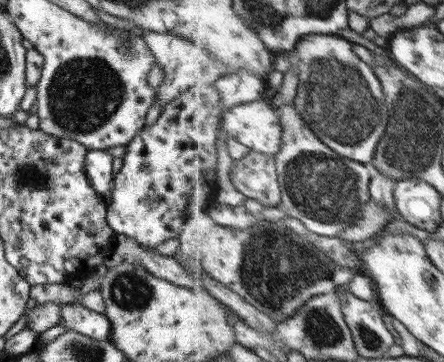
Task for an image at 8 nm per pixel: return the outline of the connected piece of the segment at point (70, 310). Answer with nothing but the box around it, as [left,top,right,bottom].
[59,304,110,341]

